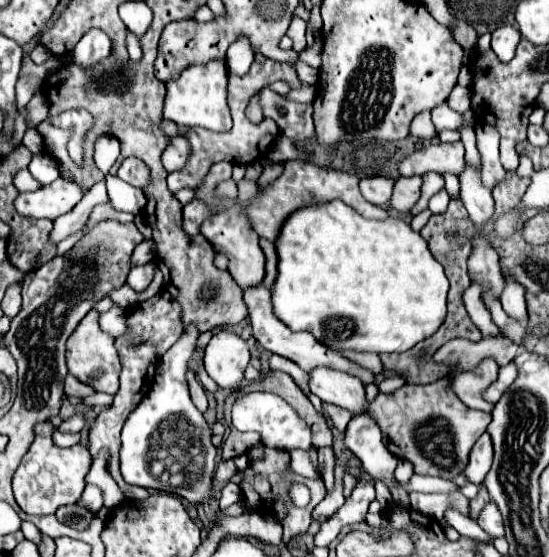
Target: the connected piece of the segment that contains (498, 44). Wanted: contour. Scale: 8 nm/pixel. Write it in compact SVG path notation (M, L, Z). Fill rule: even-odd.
M503 25L503 27L499 27L499 29L493 31L491 49L495 51L495 55L497 55L503 63L507 63L507 61L513 59L515 47L517 47L519 41L521 41L519 31L517 31L515 27L511 27L511 25Z

